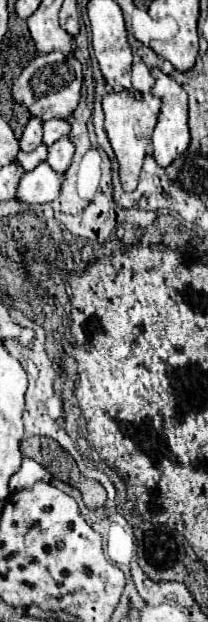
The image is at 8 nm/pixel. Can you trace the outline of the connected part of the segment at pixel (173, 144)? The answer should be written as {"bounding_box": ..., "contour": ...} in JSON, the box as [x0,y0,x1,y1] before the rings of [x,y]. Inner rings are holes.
{"bounding_box":[151,68,189,168],"contour":[[[153,68],[151,76],[155,78],[155,86],[153,86],[153,94],[163,102],[161,112],[159,112],[159,120],[151,138],[153,144],[153,158],[159,166],[167,168],[173,160],[177,160],[189,146],[189,126],[187,126],[187,92],[167,74],[163,74],[161,70]]]}

